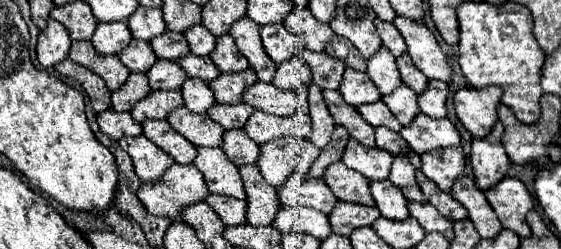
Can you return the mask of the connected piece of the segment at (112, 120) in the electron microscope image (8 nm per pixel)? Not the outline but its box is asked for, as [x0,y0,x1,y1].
[97,108,141,140]

